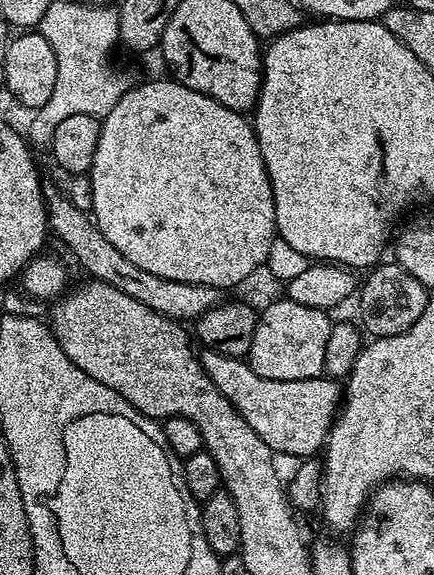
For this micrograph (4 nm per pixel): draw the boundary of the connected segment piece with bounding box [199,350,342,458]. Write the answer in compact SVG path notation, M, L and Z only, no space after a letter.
M204 350L199 353L199 358L210 382L214 382L214 386L226 394L234 410L246 418L250 430L254 430L254 434L258 434L258 438L262 438L262 442L266 442L273 453L312 458L323 449L342 403L342 384L339 379L327 375L301 380L262 378L262 374L254 374L247 359L239 356Z

